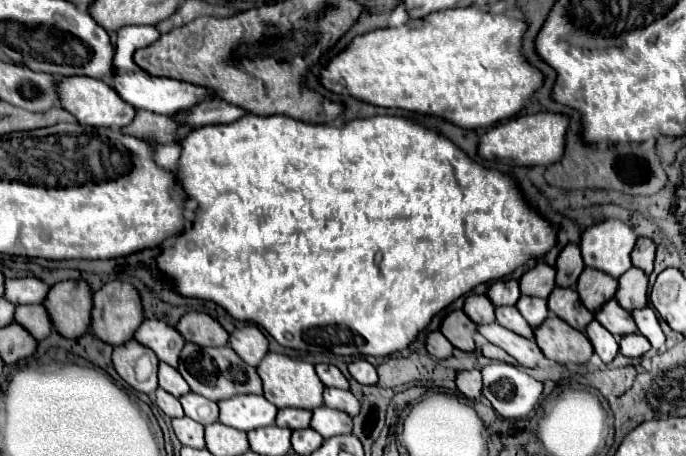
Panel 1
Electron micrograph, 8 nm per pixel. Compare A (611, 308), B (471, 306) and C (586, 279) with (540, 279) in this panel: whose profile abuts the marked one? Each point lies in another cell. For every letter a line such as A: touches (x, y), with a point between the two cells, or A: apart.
A: apart
B: apart
C: apart

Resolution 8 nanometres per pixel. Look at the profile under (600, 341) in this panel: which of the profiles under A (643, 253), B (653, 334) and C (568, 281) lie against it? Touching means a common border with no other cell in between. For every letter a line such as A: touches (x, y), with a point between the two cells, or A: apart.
A: apart
B: apart
C: apart

